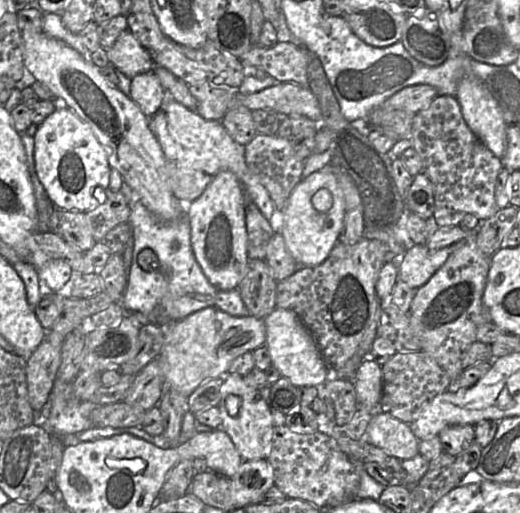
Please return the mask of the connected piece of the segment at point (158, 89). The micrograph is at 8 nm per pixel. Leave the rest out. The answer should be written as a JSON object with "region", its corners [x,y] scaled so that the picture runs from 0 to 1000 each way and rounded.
{"region":[[[296,136],[269,142],[252,156],[250,191],[287,232],[292,230],[323,193]]]}

